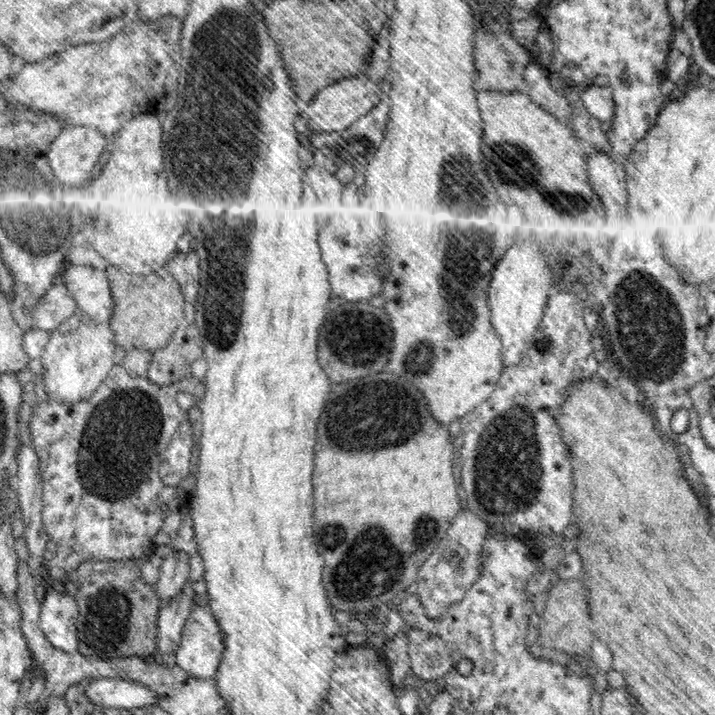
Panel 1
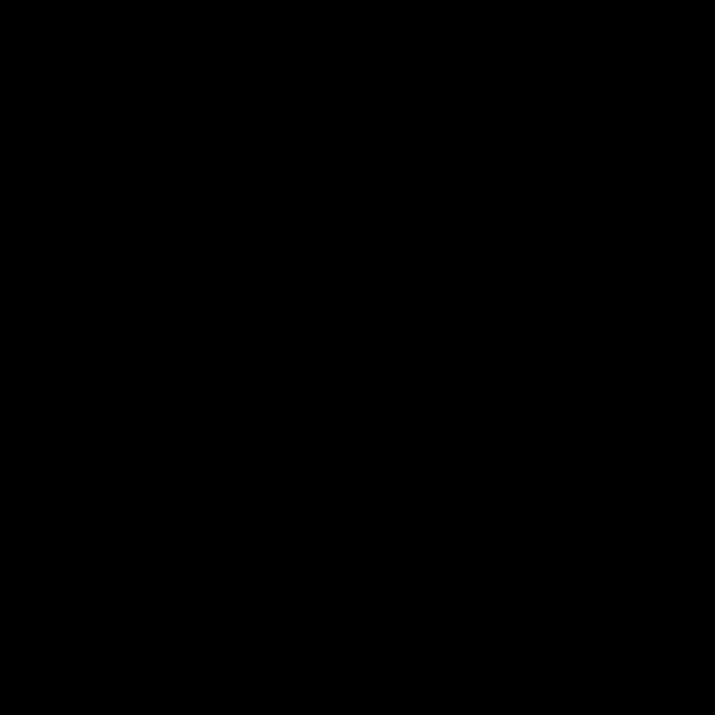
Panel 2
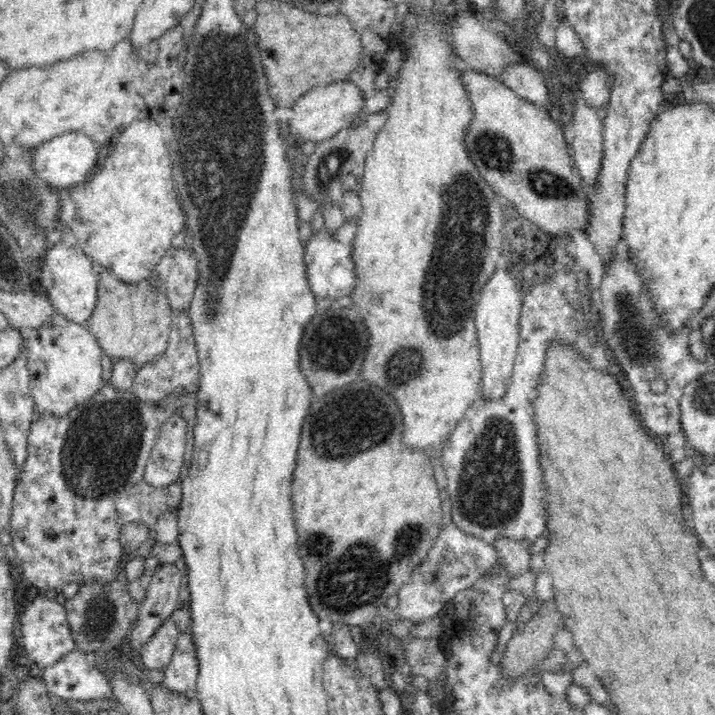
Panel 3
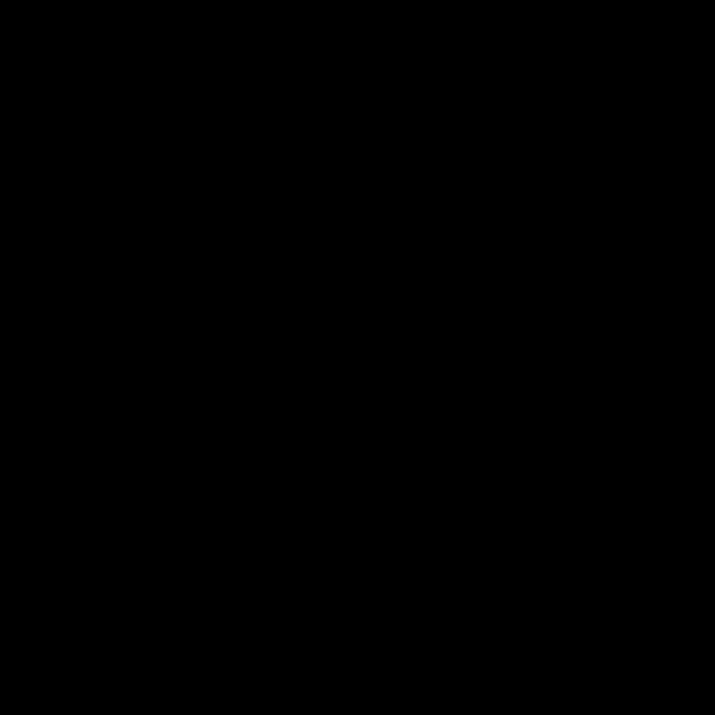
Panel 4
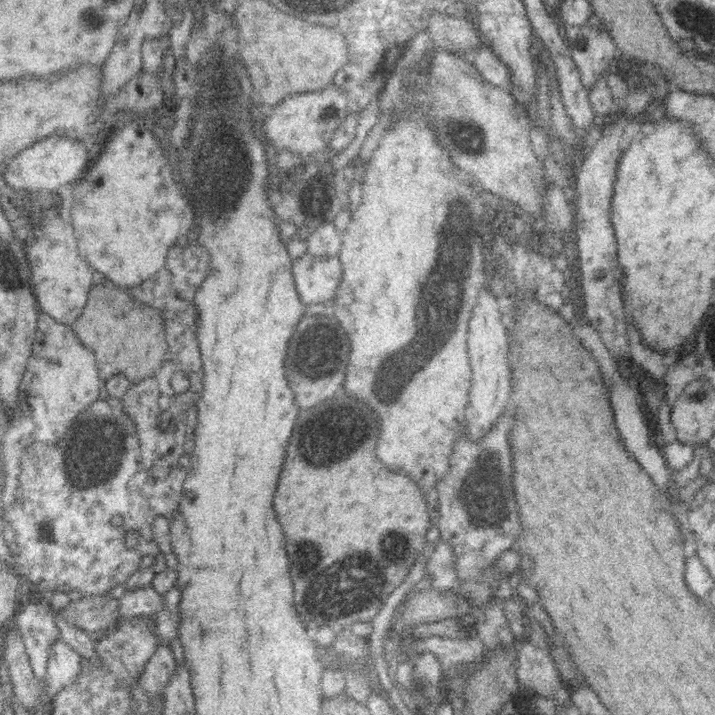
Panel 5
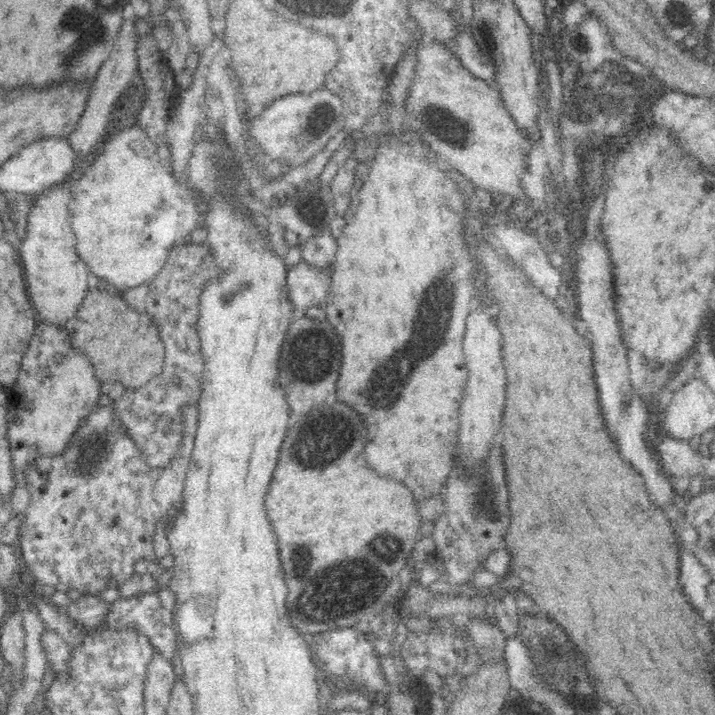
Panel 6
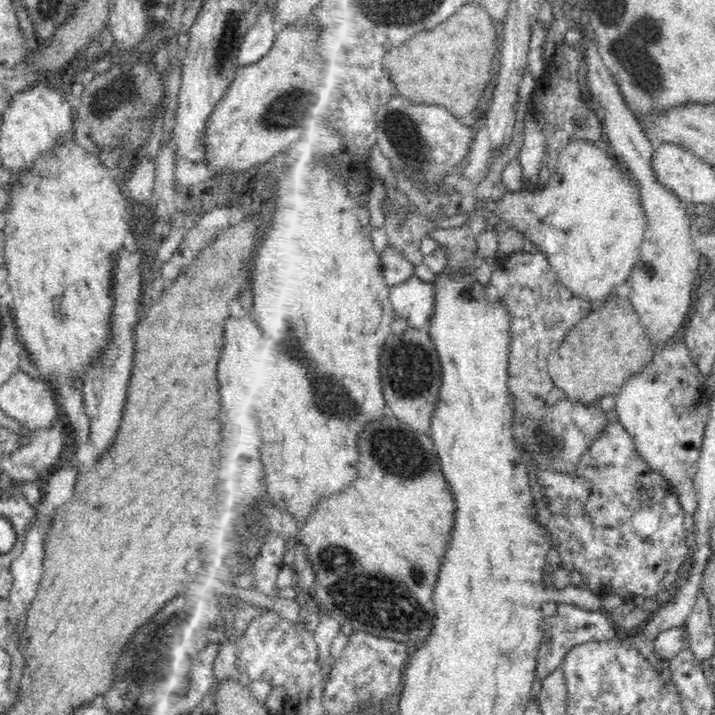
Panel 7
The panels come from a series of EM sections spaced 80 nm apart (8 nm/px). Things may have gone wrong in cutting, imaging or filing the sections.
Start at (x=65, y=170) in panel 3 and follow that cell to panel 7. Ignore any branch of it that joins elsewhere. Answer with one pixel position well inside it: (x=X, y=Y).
(x=692, y=179)

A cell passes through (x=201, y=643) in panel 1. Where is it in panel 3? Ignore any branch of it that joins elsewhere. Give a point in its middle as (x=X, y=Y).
(x=181, y=675)

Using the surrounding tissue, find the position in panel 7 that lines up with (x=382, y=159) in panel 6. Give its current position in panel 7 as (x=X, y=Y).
(x=330, y=166)

